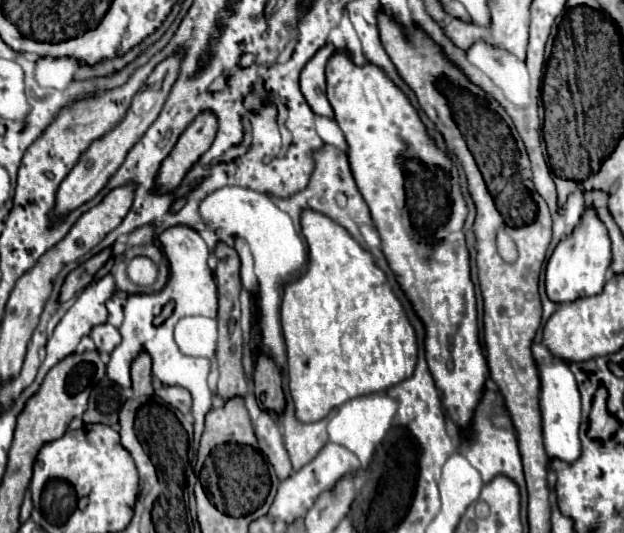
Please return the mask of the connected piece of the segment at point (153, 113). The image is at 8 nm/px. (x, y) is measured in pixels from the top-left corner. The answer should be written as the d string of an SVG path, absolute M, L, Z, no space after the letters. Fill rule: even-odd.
M172 55L166 61L162 61L152 71L152 75L146 79L146 83L138 91L138 95L132 99L132 105L126 111L126 117L112 131L102 135L98 141L92 141L92 145L82 153L78 163L72 167L72 171L66 175L66 179L60 183L60 189L58 189L58 195L56 195L56 207L54 207L56 217L62 217L68 211L72 211L72 209L80 207L82 203L90 201L108 183L108 179L116 173L116 169L126 159L126 153L138 141L138 137L142 137L142 133L146 133L146 129L158 117L158 113L160 113L160 109L162 109L174 81L176 81L176 77L178 77L178 65L180 65L180 55Z

